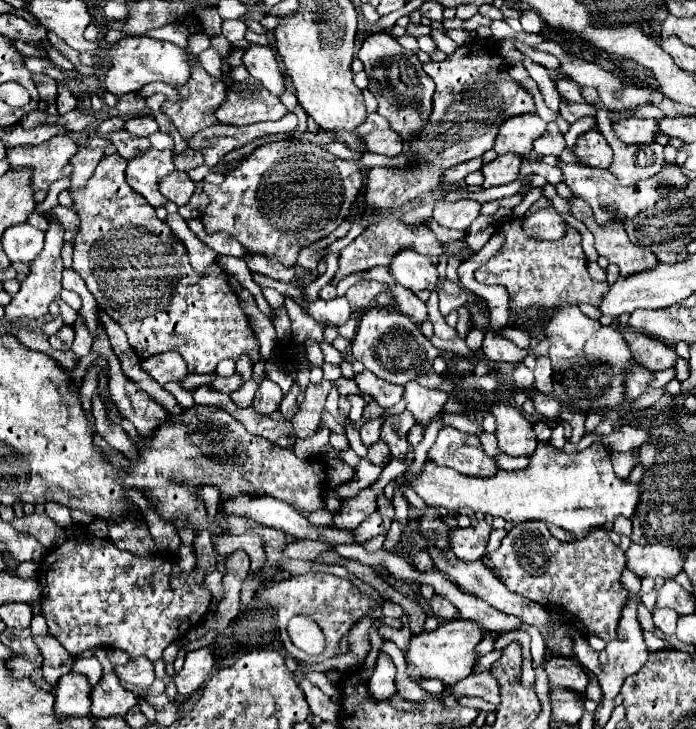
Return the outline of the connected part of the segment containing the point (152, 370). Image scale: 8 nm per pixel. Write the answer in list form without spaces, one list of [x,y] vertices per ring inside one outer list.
[[[164,352],[164,354],[148,356],[148,360],[142,360],[142,364],[146,366],[146,372],[158,384],[166,384],[170,380],[182,382],[184,376],[188,376],[186,364],[182,362],[182,358],[176,352]]]

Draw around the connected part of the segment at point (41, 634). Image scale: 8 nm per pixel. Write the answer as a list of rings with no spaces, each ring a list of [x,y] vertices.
[[[34,612],[32,622],[30,622],[30,630],[32,630],[34,642],[42,654],[44,678],[48,682],[52,682],[52,686],[56,686],[56,680],[60,676],[64,676],[66,672],[70,672],[74,658],[68,656],[68,652],[64,652],[64,648],[60,648],[60,642],[56,640],[56,636],[50,634],[42,612]]]

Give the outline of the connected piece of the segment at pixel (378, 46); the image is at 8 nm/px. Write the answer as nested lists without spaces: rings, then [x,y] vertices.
[[[386,32],[370,34],[358,52],[358,58],[364,64],[364,70],[370,78],[370,92],[374,94],[378,102],[378,112],[390,120],[390,126],[398,136],[406,142],[412,142],[428,124],[428,118],[432,114],[432,86],[434,84],[426,74],[414,74],[422,70],[422,64],[414,58],[418,58],[414,52],[404,50],[396,38],[392,38]]]

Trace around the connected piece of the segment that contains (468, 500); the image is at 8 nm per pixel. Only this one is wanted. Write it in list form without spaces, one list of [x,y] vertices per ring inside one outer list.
[[[538,442],[530,464],[516,472],[498,470],[490,478],[470,478],[426,460],[422,472],[408,484],[426,504],[432,506],[446,510],[466,506],[482,514],[502,516],[510,522],[544,520],[574,532],[576,538],[582,538],[590,528],[600,528],[606,522],[612,522],[616,514],[630,518],[636,510],[640,488],[638,484],[626,484],[616,478],[610,458],[610,450],[600,442],[572,454],[556,450],[550,442]]]

